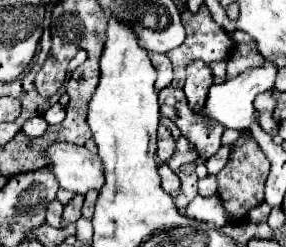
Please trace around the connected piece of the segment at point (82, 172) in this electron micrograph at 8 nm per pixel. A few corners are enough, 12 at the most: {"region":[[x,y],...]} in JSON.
{"region":[[53,142],[47,170],[59,188],[87,194],[105,184],[99,156]]}

